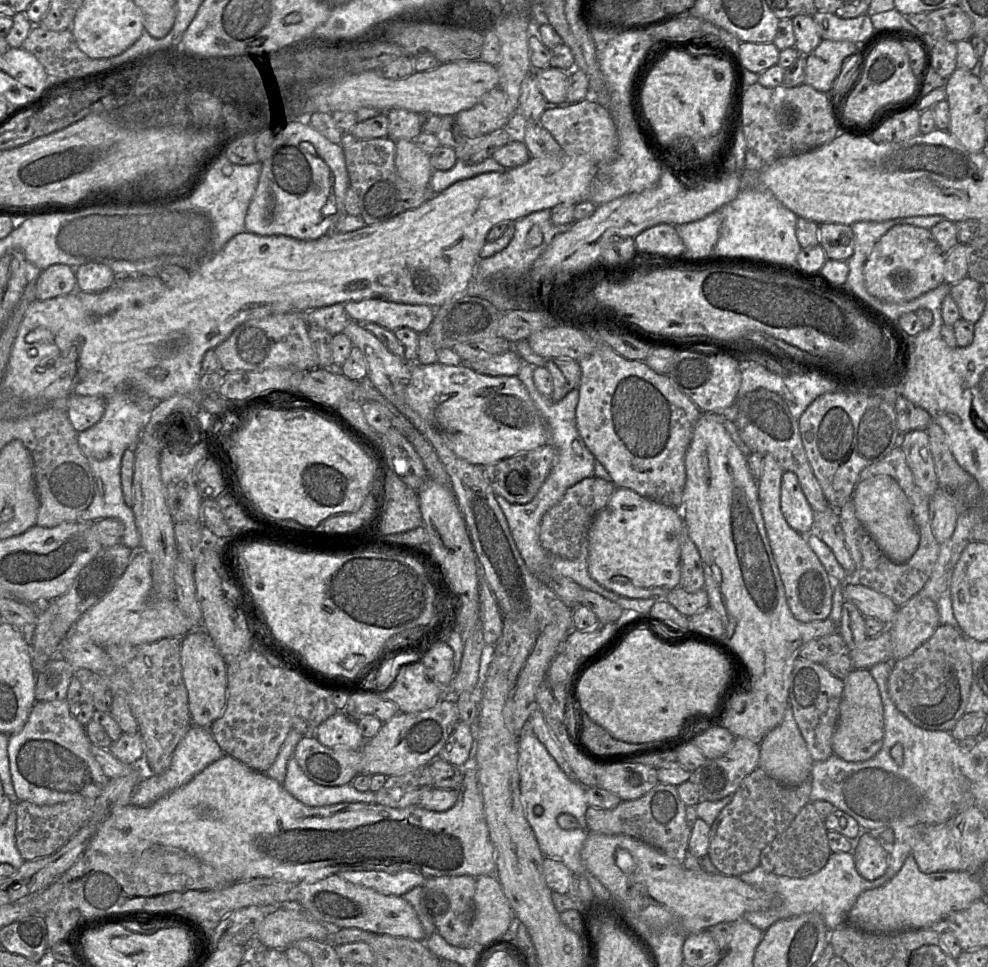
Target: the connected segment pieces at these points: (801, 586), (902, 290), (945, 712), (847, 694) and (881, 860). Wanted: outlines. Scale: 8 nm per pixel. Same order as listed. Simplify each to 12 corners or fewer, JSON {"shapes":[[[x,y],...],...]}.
{"shapes":[[[763,455],[758,498],[788,607],[828,618],[836,583],[780,505],[783,469]],[[895,225],[865,262],[866,291],[911,301],[944,283],[929,229]],[[944,624],[892,663],[896,708],[951,732],[972,678],[964,635]],[[869,669],[843,680],[833,753],[863,762],[882,748],[884,711]],[[870,833],[854,853],[855,867],[866,880],[882,876],[889,853]]]}

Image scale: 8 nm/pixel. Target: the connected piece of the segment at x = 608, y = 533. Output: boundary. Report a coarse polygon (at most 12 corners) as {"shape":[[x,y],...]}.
{"shape":[[617,488],[588,571],[631,599],[680,582],[679,509]]}

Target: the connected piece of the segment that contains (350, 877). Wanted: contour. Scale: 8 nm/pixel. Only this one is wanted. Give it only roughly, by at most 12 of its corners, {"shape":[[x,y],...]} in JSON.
{"shape":[[408,870],[342,871],[342,879],[402,896],[428,877]]}

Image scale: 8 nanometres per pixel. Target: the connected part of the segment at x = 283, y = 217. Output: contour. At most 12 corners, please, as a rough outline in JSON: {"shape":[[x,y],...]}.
{"shape":[[274,130],[245,231],[316,240],[348,215],[340,144]]}

